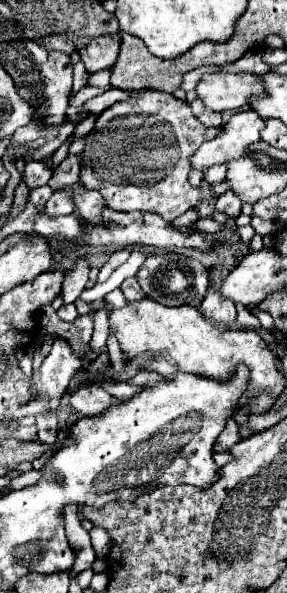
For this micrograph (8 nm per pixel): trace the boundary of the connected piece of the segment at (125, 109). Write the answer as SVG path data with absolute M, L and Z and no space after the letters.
M141 89L131 91L131 97L119 101L105 109L95 129L87 135L87 145L81 153L81 183L85 187L97 189L107 207L123 213L139 211L139 213L157 213L165 221L173 221L175 217L183 215L189 209L195 209L203 199L203 189L193 187L187 179L191 171L191 155L203 145L205 141L223 133L223 127L203 127L191 113L185 101L175 99L171 93L155 91L155 89Z

